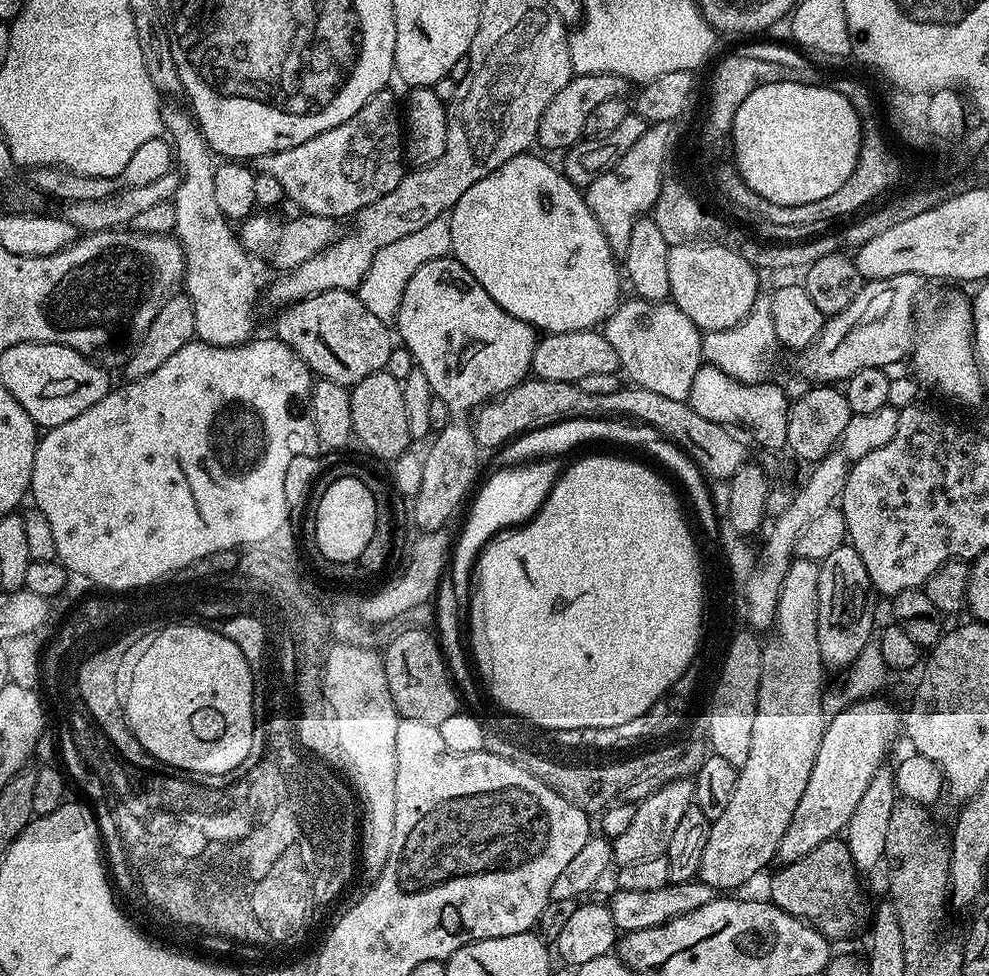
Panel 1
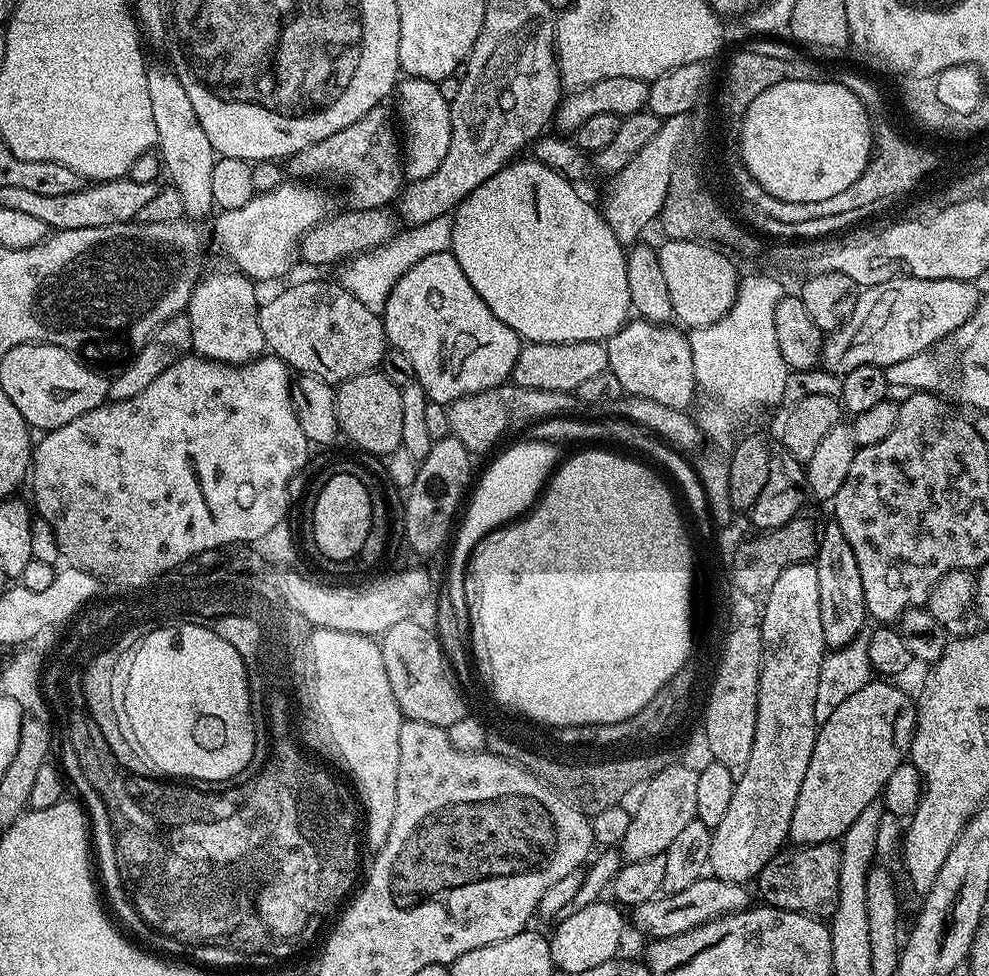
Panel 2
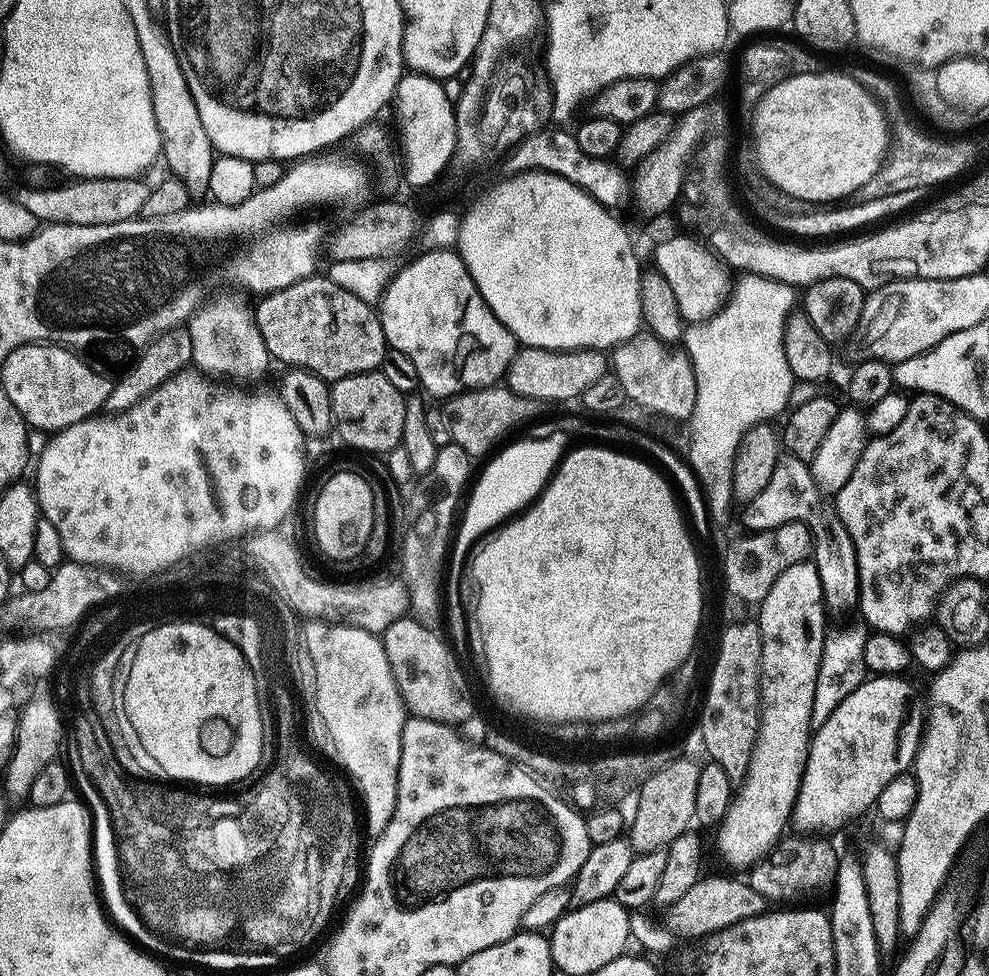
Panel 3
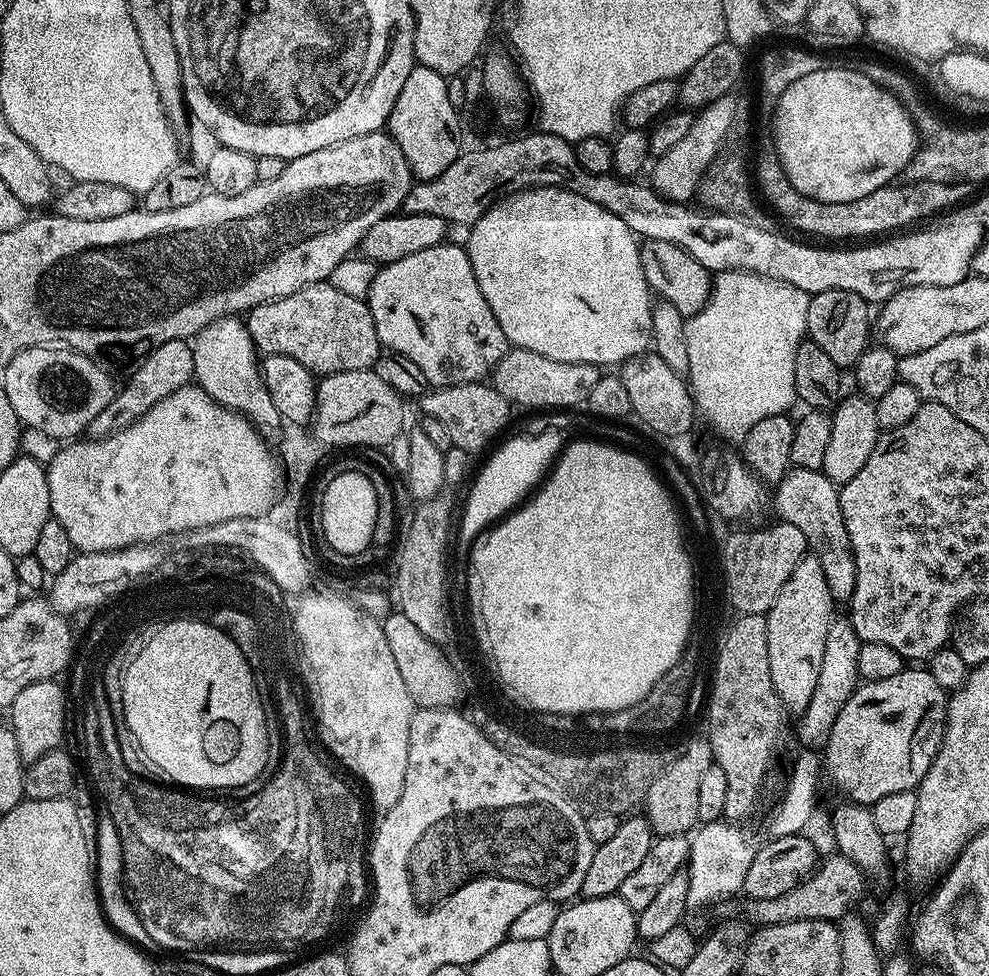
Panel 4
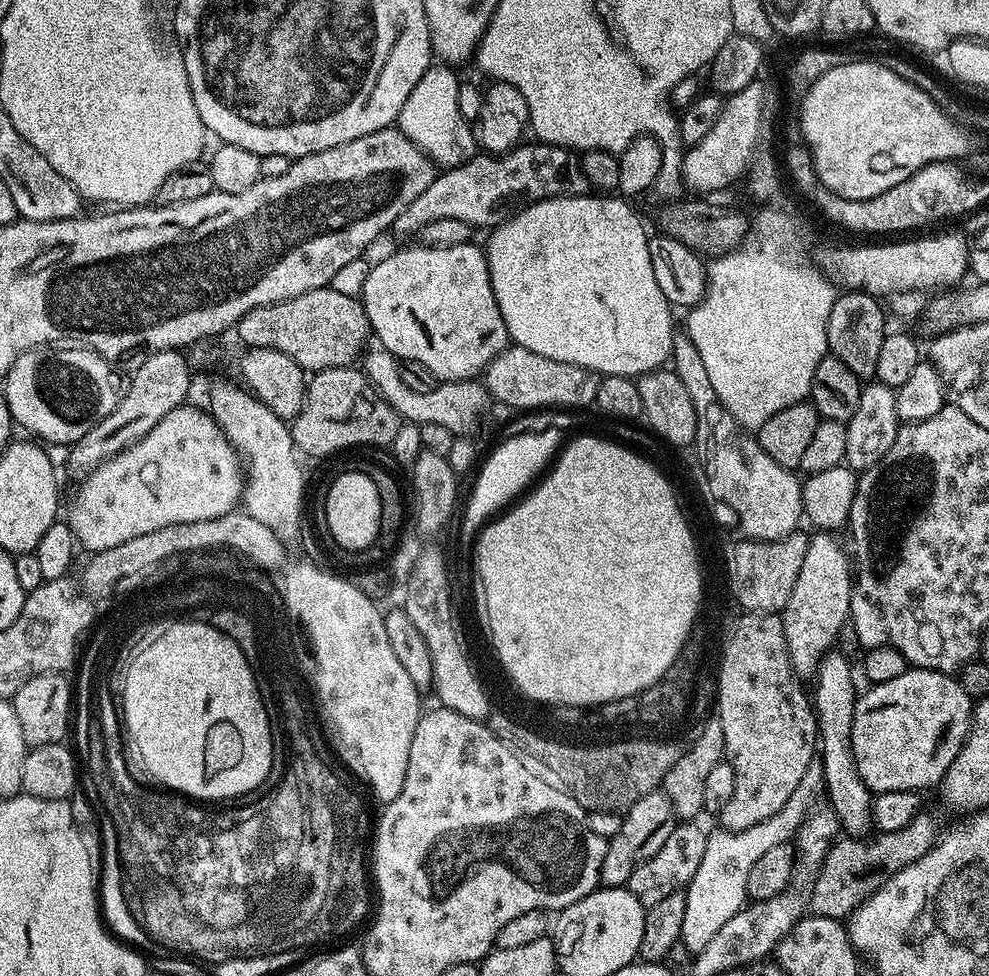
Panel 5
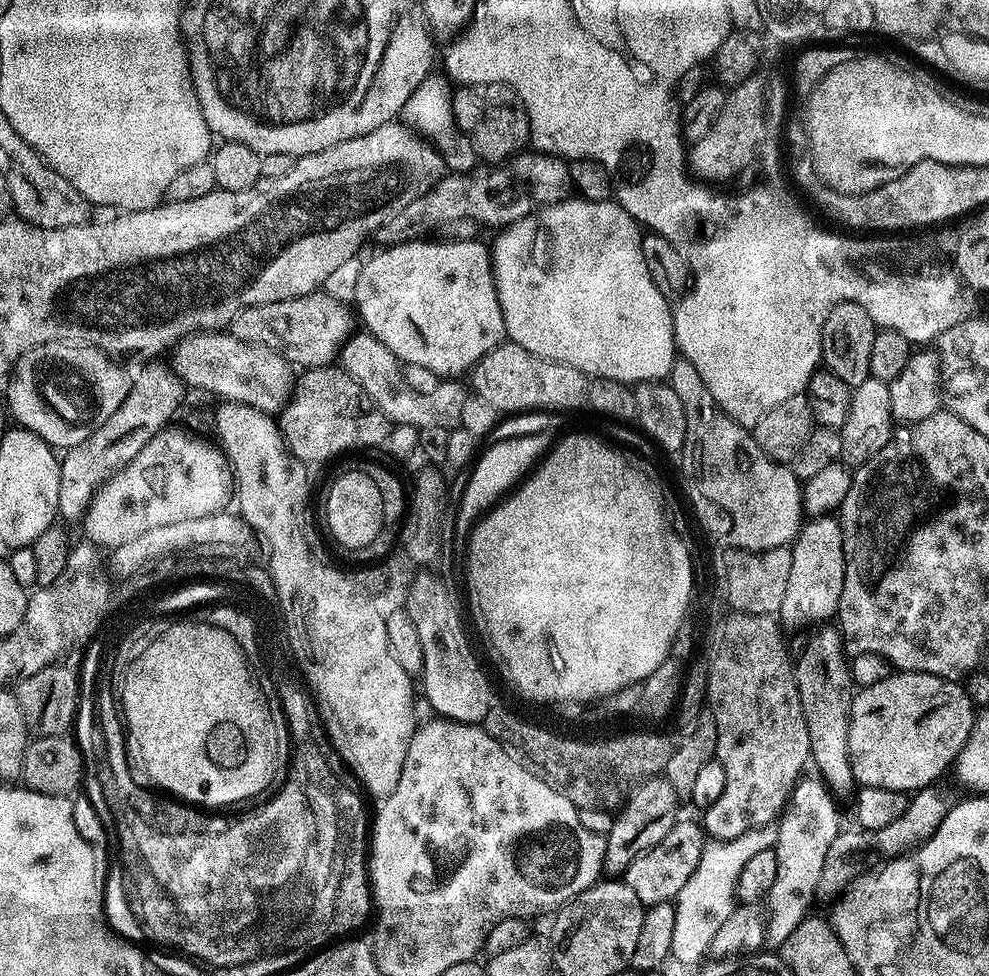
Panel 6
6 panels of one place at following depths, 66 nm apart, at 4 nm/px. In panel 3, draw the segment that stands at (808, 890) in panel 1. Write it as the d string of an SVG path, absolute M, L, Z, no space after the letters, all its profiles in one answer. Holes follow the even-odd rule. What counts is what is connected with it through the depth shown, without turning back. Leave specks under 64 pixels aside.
M788 834L764 857L747 869L746 879L770 902L790 900L810 888L818 888L835 877L838 865L836 852L824 838L809 838L804 834Z

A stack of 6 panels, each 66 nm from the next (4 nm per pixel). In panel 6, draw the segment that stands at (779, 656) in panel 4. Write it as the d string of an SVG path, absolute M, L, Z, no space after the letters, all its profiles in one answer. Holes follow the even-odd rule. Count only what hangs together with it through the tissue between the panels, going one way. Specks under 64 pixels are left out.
M816 514L812 521L805 523L791 545L792 558L790 580L787 583L785 601L782 602L778 616L785 625L798 624L806 620L820 620L816 622L828 622L836 616L836 611L842 598L842 586L846 574L846 562L844 561L844 529L841 521L832 514Z

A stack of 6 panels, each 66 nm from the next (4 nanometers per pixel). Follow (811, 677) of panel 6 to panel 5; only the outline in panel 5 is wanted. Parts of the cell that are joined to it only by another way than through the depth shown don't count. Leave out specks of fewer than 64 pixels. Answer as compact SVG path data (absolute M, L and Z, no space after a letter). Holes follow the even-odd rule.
M829 650L815 666L816 685L810 690L810 708L814 713L814 728L820 731L820 748L818 744L818 764L824 767L824 788L828 791L827 803L836 815L839 827L844 828L849 837L860 838L869 831L872 814L870 793L858 778L852 762L850 730L852 714L856 705L858 688L852 685L852 672L847 662Z

